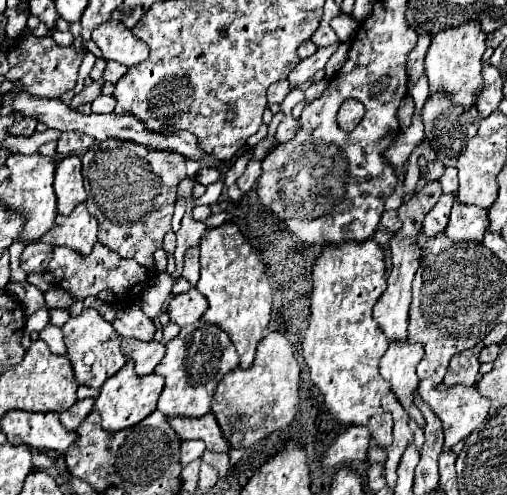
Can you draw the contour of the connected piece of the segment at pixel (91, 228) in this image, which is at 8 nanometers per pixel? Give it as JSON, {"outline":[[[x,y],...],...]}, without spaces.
{"outline":[[[80,203],[70,215],[56,215],[54,227],[40,239],[50,245],[62,245],[78,251],[80,255],[90,255],[98,233],[98,221]]]}

